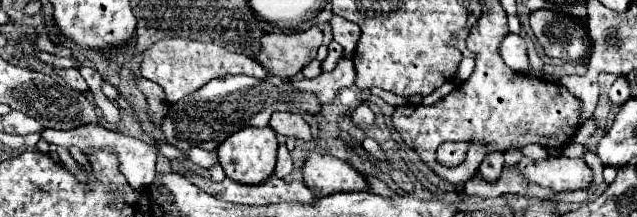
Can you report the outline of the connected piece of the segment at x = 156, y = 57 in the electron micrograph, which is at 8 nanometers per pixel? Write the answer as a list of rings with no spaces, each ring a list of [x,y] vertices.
[[[182,38],[158,40],[150,48],[146,48],[142,54],[140,72],[144,78],[156,82],[164,90],[168,104],[176,104],[178,100],[186,98],[190,92],[196,92],[210,80],[222,78],[226,74],[246,74],[260,80],[266,80],[272,76],[270,72],[266,72],[266,68],[262,68],[256,60],[250,60],[248,56],[228,52],[226,48],[216,44],[204,44],[204,42],[182,40]]]

